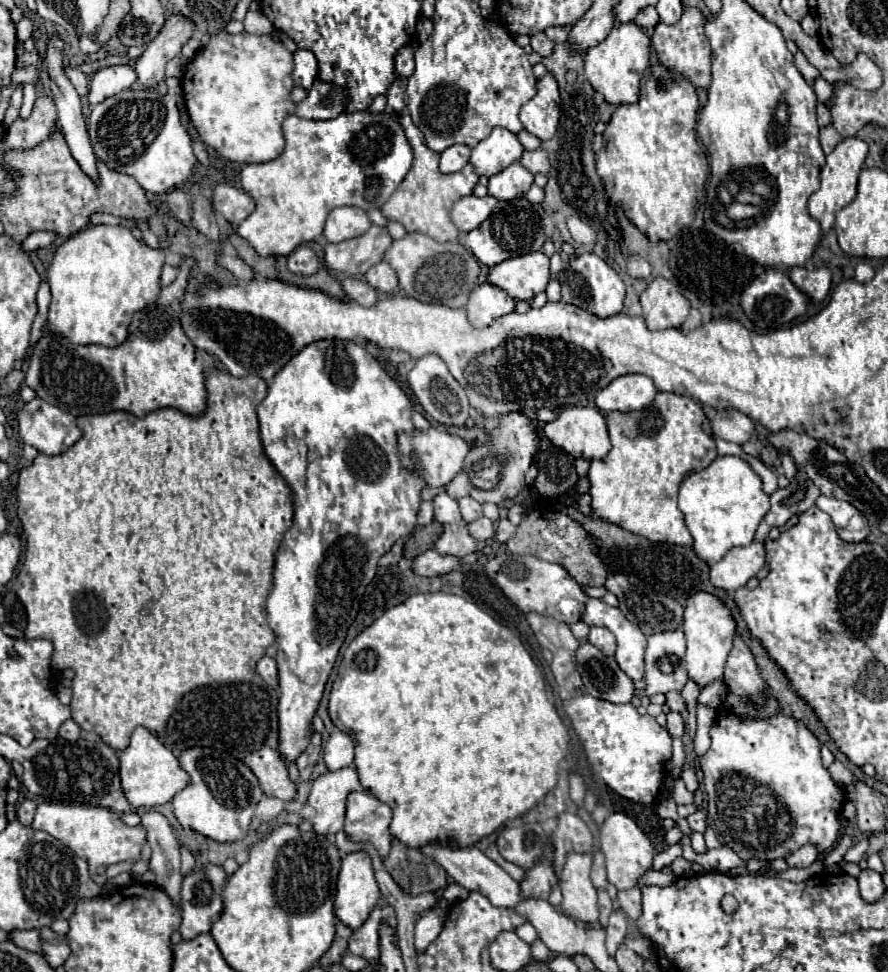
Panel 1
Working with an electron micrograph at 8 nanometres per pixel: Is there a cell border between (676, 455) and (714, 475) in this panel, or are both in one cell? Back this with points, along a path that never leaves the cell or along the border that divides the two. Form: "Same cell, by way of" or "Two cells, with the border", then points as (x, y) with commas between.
Two cells, with the border (692, 547), (693, 537), (686, 527), (682, 511), (678, 509), (679, 488), (682, 481), (689, 474), (698, 469), (709, 467), (710, 463), (719, 456)

